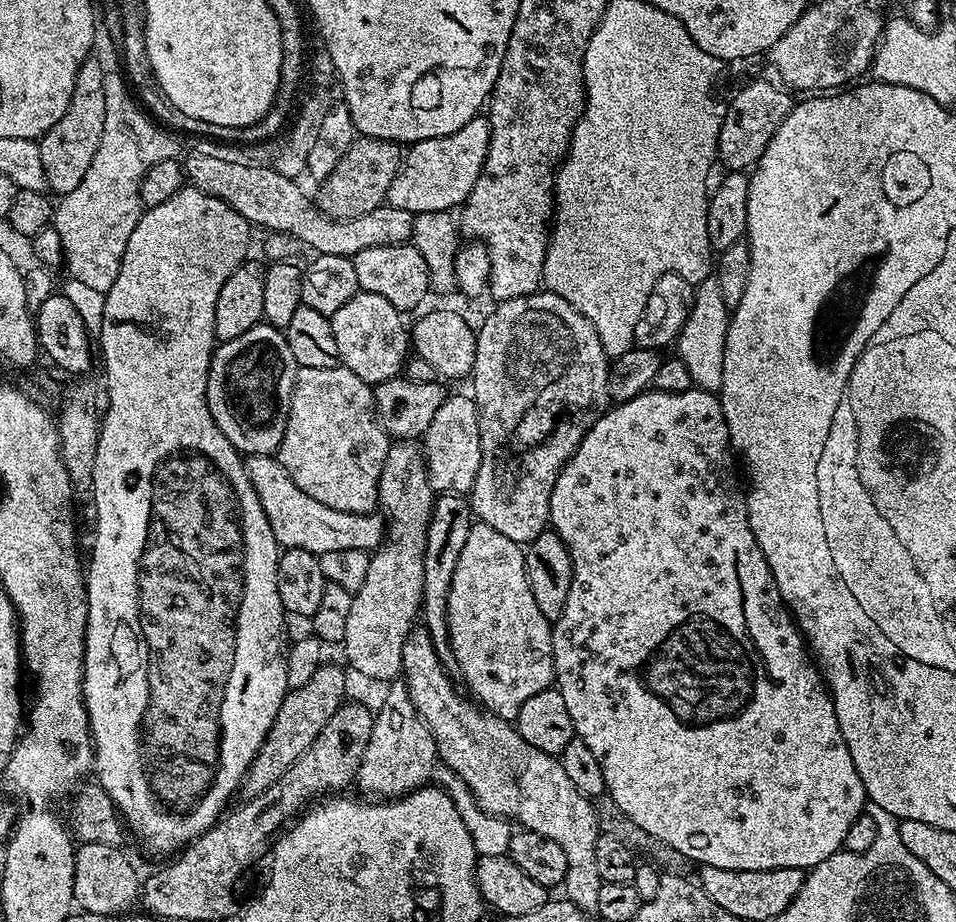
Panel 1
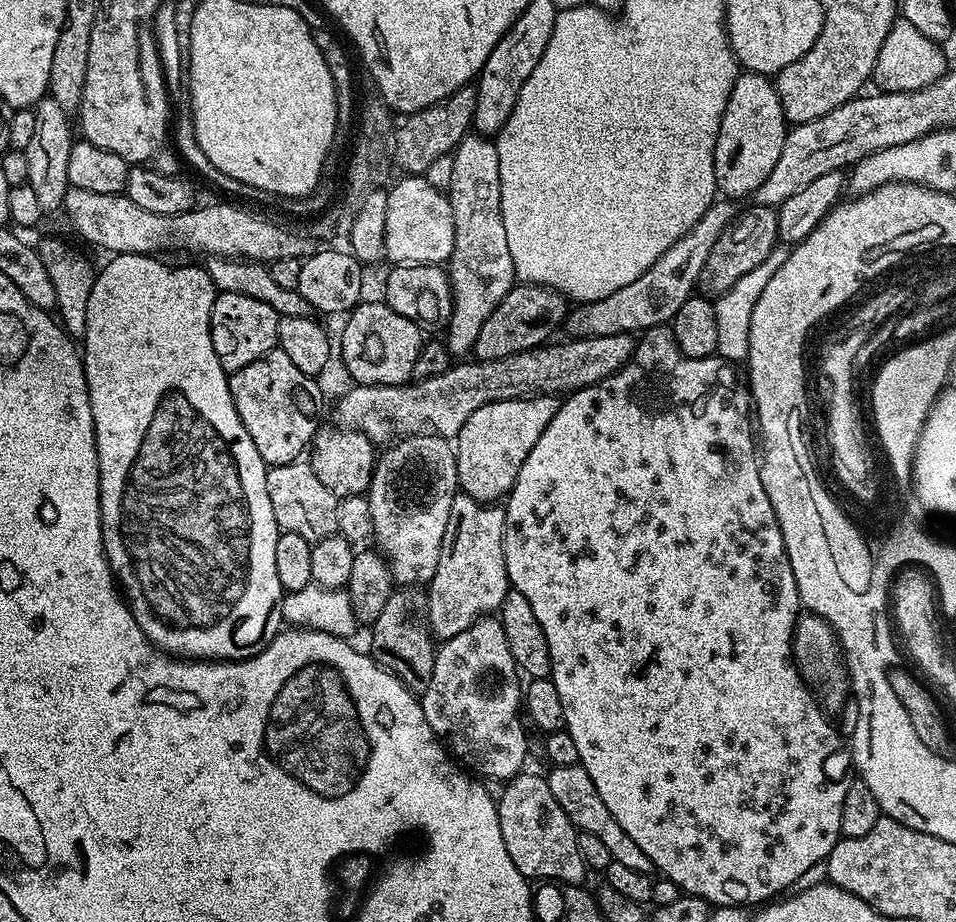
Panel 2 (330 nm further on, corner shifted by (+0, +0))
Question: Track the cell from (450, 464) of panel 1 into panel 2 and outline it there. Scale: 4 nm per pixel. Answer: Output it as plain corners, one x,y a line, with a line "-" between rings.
521,396
518,400
490,402
474,410
454,438
459,491
481,504
503,501
518,478
518,470
522,470
522,462
526,462
526,454
534,450
542,430
550,426
557,407
554,396

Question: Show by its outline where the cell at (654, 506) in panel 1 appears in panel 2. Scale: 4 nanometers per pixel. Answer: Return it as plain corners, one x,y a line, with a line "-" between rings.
659,324
653,328
643,329
636,340
636,348
632,357
613,376
608,376
588,388
579,388
571,393
568,400
557,407
554,418
546,430
542,430
542,438
534,442
534,450
526,454
526,462
522,462
522,470
518,470
518,478
511,492
506,497
504,508
504,553
506,554
506,574
508,583
515,591
521,592
534,609
534,618
538,618
542,626
542,634
546,634
546,646
550,646
550,662
552,675
550,679
558,686
558,694
562,698
562,711
565,712
564,728
574,738
574,746
578,746
579,764
590,774
590,782
594,782
594,790
598,790
598,798
606,802
606,810
614,814
618,826
638,842
642,854
650,858
653,869
663,879
673,880
681,893
689,896
701,896
713,906
717,905
759,905
771,901
781,894
787,893
795,885
796,880
810,866
819,860
827,861
830,850
842,839
840,823
842,822
842,798
848,789
847,783
835,784
828,780
824,773
824,763
836,752
840,744
840,736
832,729
833,722
818,703
811,687
805,683
793,660
792,639
796,632
797,617
801,615
802,605
798,586
794,582
794,570
788,561
786,546
782,538
782,530
778,526
778,518
774,514
774,506
770,506
770,498
766,498
766,490
762,486
758,448
754,443
754,420
750,415
750,396
745,385
740,385
731,363
720,359
719,355
706,358
686,358
678,350
678,342
674,338
668,324

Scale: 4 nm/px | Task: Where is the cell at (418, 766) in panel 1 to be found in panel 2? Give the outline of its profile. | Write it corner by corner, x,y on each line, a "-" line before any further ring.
457,494
450,502
442,550
438,550
438,570
426,585
428,626
437,641
443,642
462,634
474,621
499,609
510,591
504,553
504,508

